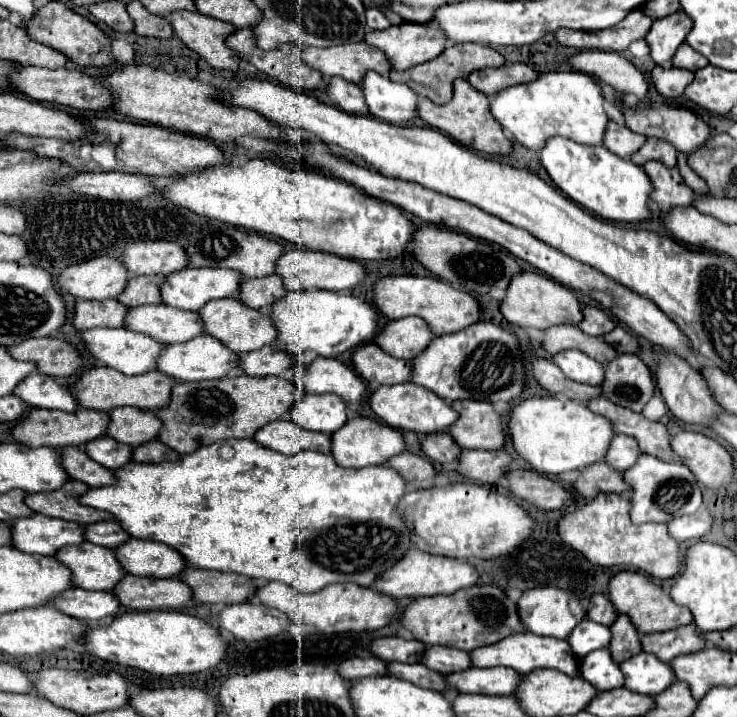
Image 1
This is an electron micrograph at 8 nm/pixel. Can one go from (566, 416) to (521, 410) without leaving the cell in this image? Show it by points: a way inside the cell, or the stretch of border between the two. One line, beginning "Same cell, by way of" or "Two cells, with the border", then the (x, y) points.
Same cell, by way of (549, 412)

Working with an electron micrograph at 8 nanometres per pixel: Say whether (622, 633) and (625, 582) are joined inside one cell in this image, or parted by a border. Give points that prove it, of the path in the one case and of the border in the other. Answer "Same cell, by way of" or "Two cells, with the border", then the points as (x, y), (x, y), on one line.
Two cells, with the border (620, 614), (628, 615), (631, 618), (633, 625), (635, 625), (635, 627), (637, 628), (637, 631), (640, 631), (641, 635)

